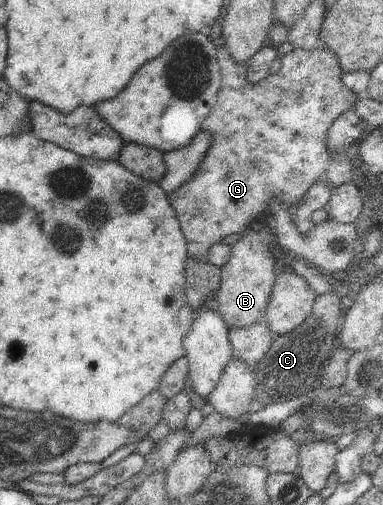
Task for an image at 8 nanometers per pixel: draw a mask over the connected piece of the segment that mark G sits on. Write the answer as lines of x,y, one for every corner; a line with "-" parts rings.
224,45
218,49
217,59
221,66
221,86
211,113
201,126
202,131
215,136
215,141
207,150
194,178
168,195
185,234
188,256
199,263
209,262
208,250
212,244
222,243
229,234
246,230
259,214
266,215
268,199
278,197
292,206
298,204
301,196
318,179
326,179
331,191
342,183
359,180
353,174
351,154
342,151
330,155
325,145
327,130
332,122
340,113
352,109
353,104
361,98
340,81
342,70
334,51
326,47
314,51
297,47
293,52
280,55
272,74
255,85
247,82
248,65
239,65

